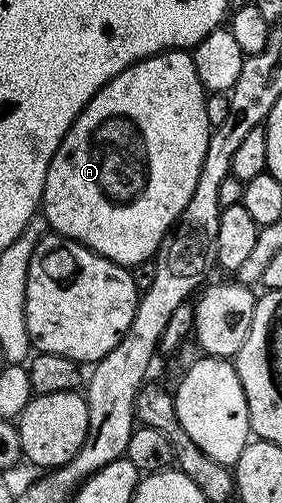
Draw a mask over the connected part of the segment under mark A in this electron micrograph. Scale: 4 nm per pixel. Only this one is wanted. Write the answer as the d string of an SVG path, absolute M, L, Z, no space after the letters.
M185 50L161 52L158 56L149 56L146 60L135 62L115 78L111 78L111 82L102 86L95 94L95 98L91 98L91 102L87 102L87 106L78 114L73 125L67 130L59 150L55 150L55 154L51 158L40 207L46 225L56 235L66 236L75 242L85 244L93 252L99 253L103 258L116 264L132 266L141 264L145 260L153 260L167 230L179 218L183 206L187 206L187 202L191 202L191 194L195 194L195 182L199 182L199 170L203 166L203 154L207 154L207 142L211 131L205 109L206 95L204 86L199 82L199 74L195 74L193 57Z

